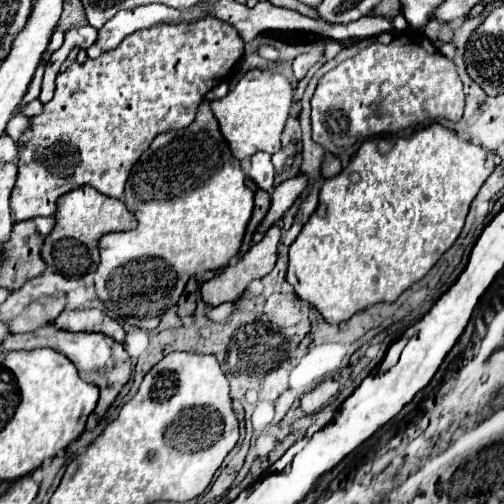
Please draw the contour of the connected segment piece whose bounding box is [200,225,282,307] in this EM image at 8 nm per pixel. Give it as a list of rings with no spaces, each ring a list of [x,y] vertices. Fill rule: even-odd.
[[[272,225],[272,227],[266,231],[264,239],[262,239],[260,243],[252,245],[252,247],[250,247],[250,251],[248,251],[242,259],[238,259],[238,261],[230,263],[230,265],[228,265],[226,269],[222,269],[214,279],[206,281],[206,283],[200,287],[202,301],[204,301],[206,305],[210,305],[210,307],[218,307],[218,305],[222,305],[222,303],[236,301],[236,299],[246,291],[246,287],[250,285],[250,281],[260,279],[260,277],[264,277],[264,275],[268,275],[268,273],[274,269],[276,261],[278,261],[276,249],[278,249],[280,235],[282,235],[282,229],[280,229],[278,225]]]

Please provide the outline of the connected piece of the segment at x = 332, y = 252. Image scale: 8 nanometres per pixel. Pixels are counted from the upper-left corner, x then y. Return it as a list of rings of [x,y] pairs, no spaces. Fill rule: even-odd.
[[[440,123],[396,139],[392,149],[382,155],[379,144],[384,139],[362,143],[352,163],[336,177],[324,181],[316,211],[290,245],[288,283],[298,297],[314,305],[328,323],[348,321],[354,313],[380,301],[392,303],[412,283],[420,281],[454,245],[472,199],[496,167],[490,151],[462,141]],[[352,173],[358,173],[358,181],[352,181]]]

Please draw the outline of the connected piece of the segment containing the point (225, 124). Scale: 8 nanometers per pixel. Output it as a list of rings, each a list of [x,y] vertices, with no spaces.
[[[252,69],[236,83],[234,89],[230,89],[226,97],[210,103],[212,113],[220,125],[220,133],[228,141],[230,151],[236,159],[242,161],[246,157],[252,157],[256,151],[274,155],[280,149],[280,135],[288,119],[292,97],[294,87],[284,75],[268,69]]]

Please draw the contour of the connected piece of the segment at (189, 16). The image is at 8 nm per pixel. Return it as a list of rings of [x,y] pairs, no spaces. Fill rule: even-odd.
[[[142,5],[138,9],[128,9],[128,11],[118,11],[110,21],[106,21],[106,25],[98,31],[98,39],[94,41],[94,45],[90,45],[86,49],[86,55],[90,59],[96,59],[98,55],[102,55],[104,51],[110,51],[114,47],[118,47],[118,43],[140,29],[158,25],[158,23],[174,23],[174,21],[196,21],[200,17],[204,17],[204,9],[196,7],[190,11],[176,11],[170,9],[166,5]]]

